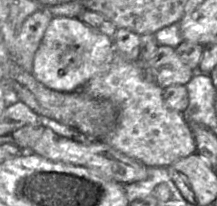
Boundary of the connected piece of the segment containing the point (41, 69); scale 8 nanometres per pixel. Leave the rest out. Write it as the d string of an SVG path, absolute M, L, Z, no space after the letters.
M54 17L34 56L32 74L47 88L59 92L79 90L91 78L108 70L114 55L113 38L79 18Z

